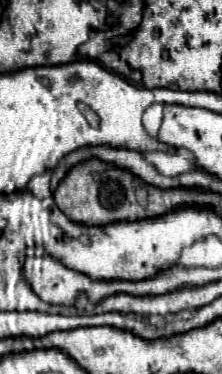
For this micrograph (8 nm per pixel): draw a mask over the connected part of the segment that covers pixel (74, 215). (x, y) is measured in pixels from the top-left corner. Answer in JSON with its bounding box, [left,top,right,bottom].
[52,158,144,226]

